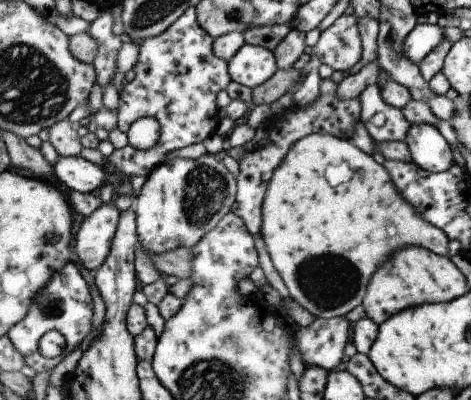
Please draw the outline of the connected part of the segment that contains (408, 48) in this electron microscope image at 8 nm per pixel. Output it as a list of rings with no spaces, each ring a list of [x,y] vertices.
[[[428,22],[417,24],[404,38],[402,54],[408,58],[408,62],[418,65],[444,38],[442,26]]]

